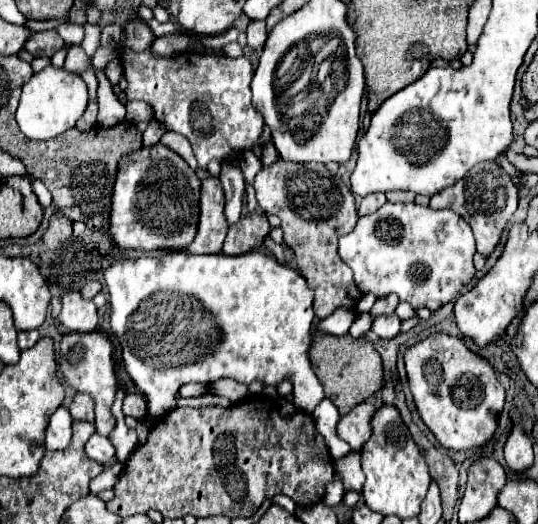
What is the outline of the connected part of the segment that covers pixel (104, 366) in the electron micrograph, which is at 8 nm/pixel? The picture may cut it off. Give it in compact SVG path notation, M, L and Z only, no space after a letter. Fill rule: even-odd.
M93 330L89 334L65 334L59 342L59 368L61 368L61 374L69 386L93 396L97 432L103 436L109 436L111 430L115 428L115 418L113 418L111 406L113 406L115 396L121 388L117 374L115 374L113 344L111 344L109 336L99 330Z

